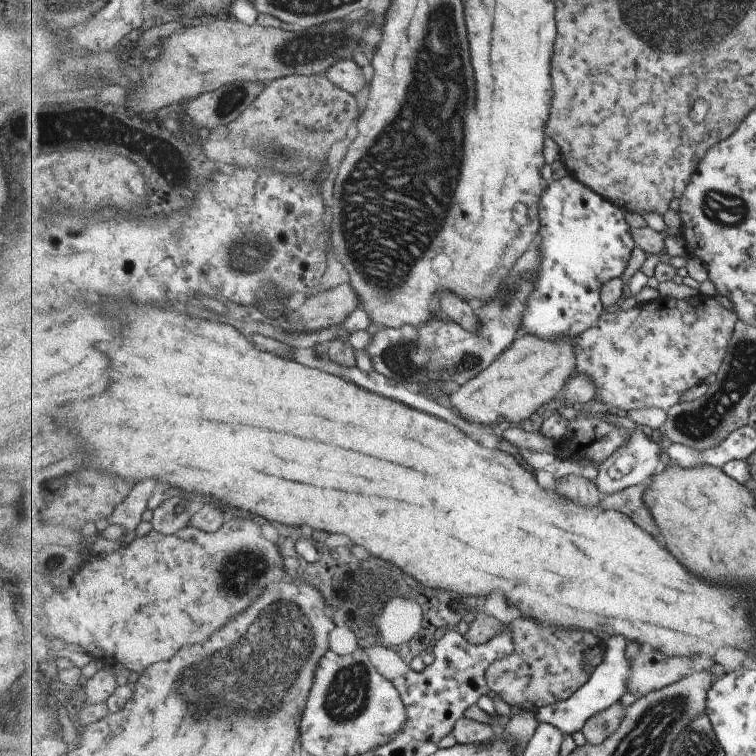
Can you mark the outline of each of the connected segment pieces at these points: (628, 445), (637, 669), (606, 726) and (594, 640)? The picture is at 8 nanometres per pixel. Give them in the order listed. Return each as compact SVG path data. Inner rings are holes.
M637 427L631 430L628 441L621 445L612 457L597 467L598 486L603 495L613 494L633 485L649 482L652 476L661 470L663 464L661 448L660 439L657 440L657 437L646 429Z
M634 641L627 642L625 652L632 662L628 692L633 693L636 699L676 683L693 672L693 658L667 658L651 646L643 646L643 650L639 658L635 658L638 645Z
M617 702L607 710L592 716L582 730L587 742L590 745L603 744L612 734L617 732L623 719L627 716L628 707Z
M517 617L509 624L515 650L512 655L496 660L487 672L494 692L511 707L538 710L571 698L605 660L607 650L595 634L545 626L527 617Z

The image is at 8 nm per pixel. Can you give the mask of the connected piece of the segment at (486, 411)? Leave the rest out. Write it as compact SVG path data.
M519 331L513 344L489 368L450 397L453 410L465 420L489 426L502 421L512 426L524 422L543 404L559 397L570 379L576 376L578 354L574 343L579 339L579 336L546 339Z

